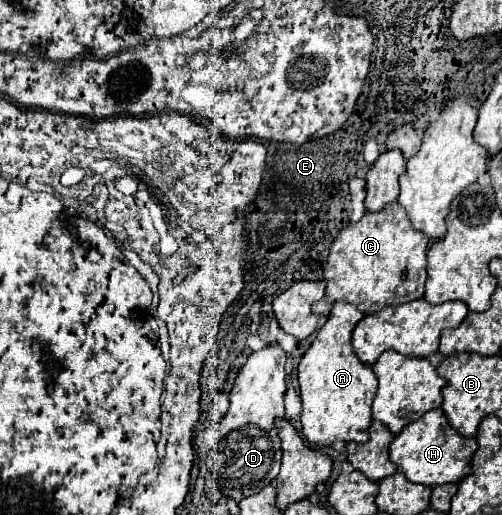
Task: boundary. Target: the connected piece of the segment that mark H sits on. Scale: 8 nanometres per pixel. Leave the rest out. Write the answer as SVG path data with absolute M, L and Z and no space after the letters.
M440 408L426 412L420 420L408 424L390 446L390 460L404 472L404 476L416 484L424 486L440 486L448 482L460 482L464 476L470 474L470 462L476 454L476 440L462 438L452 430L444 412Z

